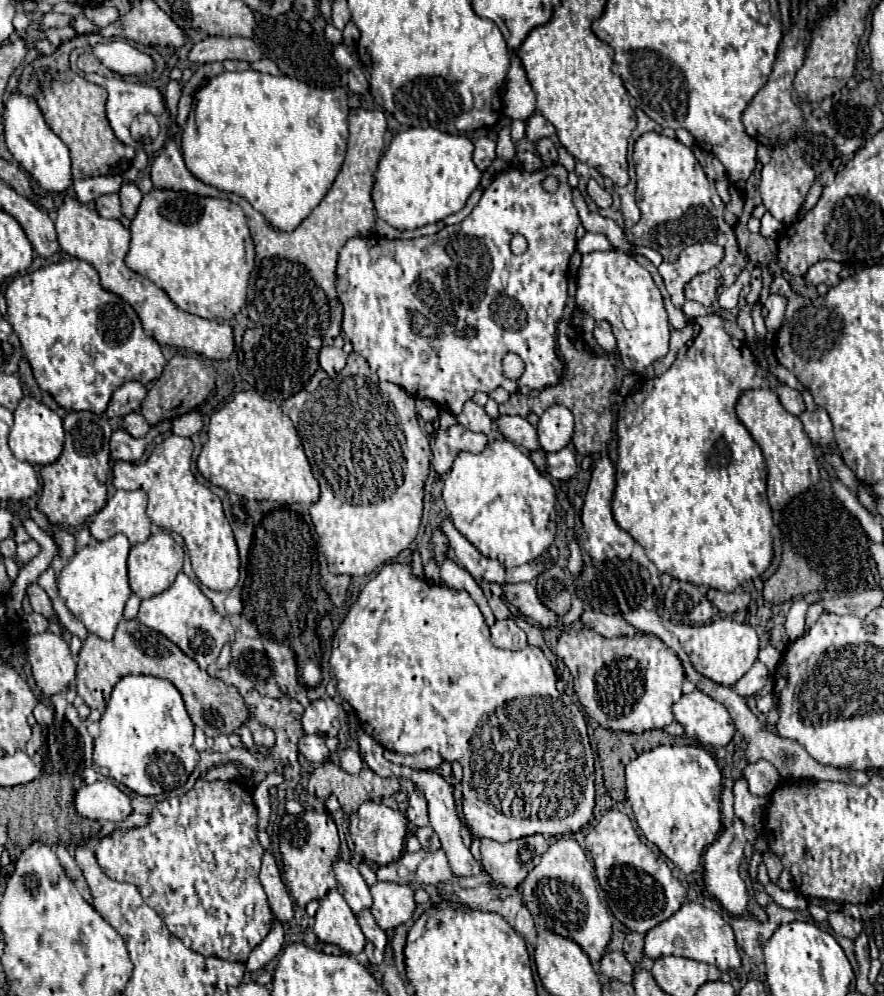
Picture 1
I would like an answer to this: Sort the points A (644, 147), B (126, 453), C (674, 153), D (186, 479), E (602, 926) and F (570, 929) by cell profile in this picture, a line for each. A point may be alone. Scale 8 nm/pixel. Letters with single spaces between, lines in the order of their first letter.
A C
B
D
E F

